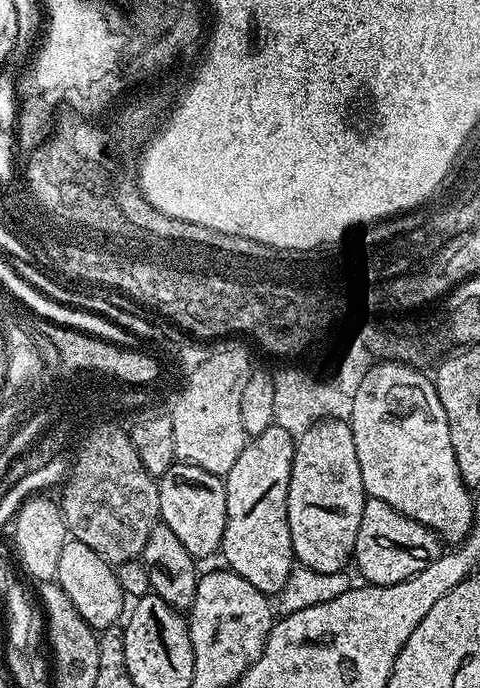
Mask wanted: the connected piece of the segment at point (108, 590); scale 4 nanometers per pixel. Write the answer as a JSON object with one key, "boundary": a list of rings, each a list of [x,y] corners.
{"boundary":[[[70,538],[66,546],[62,546],[55,581],[60,584],[62,590],[66,590],[70,602],[74,602],[74,610],[78,610],[78,614],[82,614],[82,618],[86,618],[92,628],[109,628],[121,619],[120,615],[125,615],[126,597],[116,577],[115,567],[105,562],[98,554],[94,554],[90,546],[82,546],[82,542]]]}

